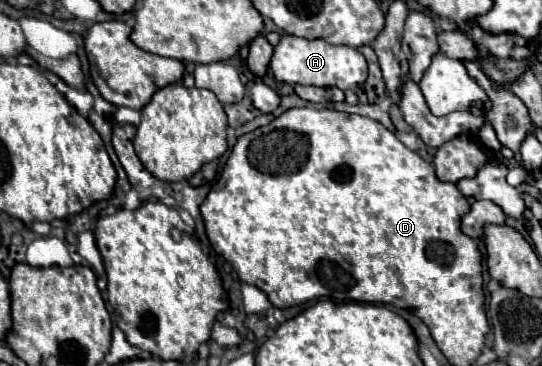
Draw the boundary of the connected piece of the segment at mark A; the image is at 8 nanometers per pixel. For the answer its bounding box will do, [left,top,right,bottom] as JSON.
[270,35,368,89]

